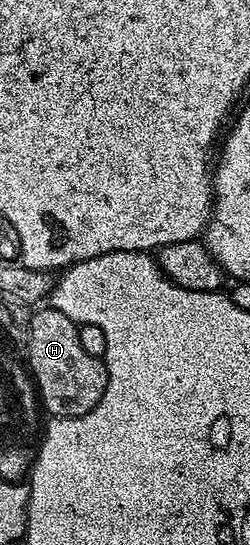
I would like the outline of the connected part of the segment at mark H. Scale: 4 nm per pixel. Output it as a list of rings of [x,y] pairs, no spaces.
[[[44,305],[32,312],[28,338],[31,340],[34,391],[37,396],[40,394],[45,409],[49,411],[47,414],[61,419],[73,419],[90,413],[90,409],[94,409],[104,395],[108,374],[103,358],[82,349],[80,327],[77,323],[70,321],[66,313]]]

